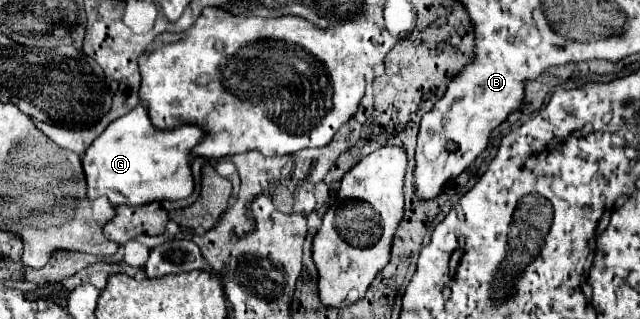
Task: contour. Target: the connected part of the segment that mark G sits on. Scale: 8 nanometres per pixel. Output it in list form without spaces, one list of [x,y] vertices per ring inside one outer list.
[[[144,105],[134,107],[124,117],[112,121],[86,149],[82,165],[88,181],[88,197],[106,195],[112,205],[146,205],[150,201],[180,201],[190,197],[194,191],[190,155],[204,135],[204,129],[196,125],[162,131],[150,123]]]

